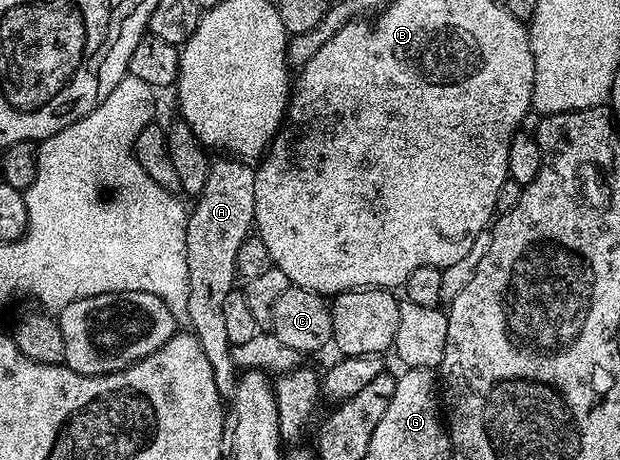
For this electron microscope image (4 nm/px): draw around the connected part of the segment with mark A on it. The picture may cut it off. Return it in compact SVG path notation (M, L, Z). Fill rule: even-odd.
M233 155L222 156L222 161L214 160L209 167L207 184L195 199L197 205L187 213L185 230L187 231L187 324L188 328L199 339L199 347L203 347L203 355L207 355L207 363L211 363L211 372L215 375L215 387L223 399L232 398L239 369L232 362L231 349L227 339L227 331L223 320L223 299L234 292L233 281L238 280L237 260L239 247L255 229L255 175L256 168L248 160L238 159Z

